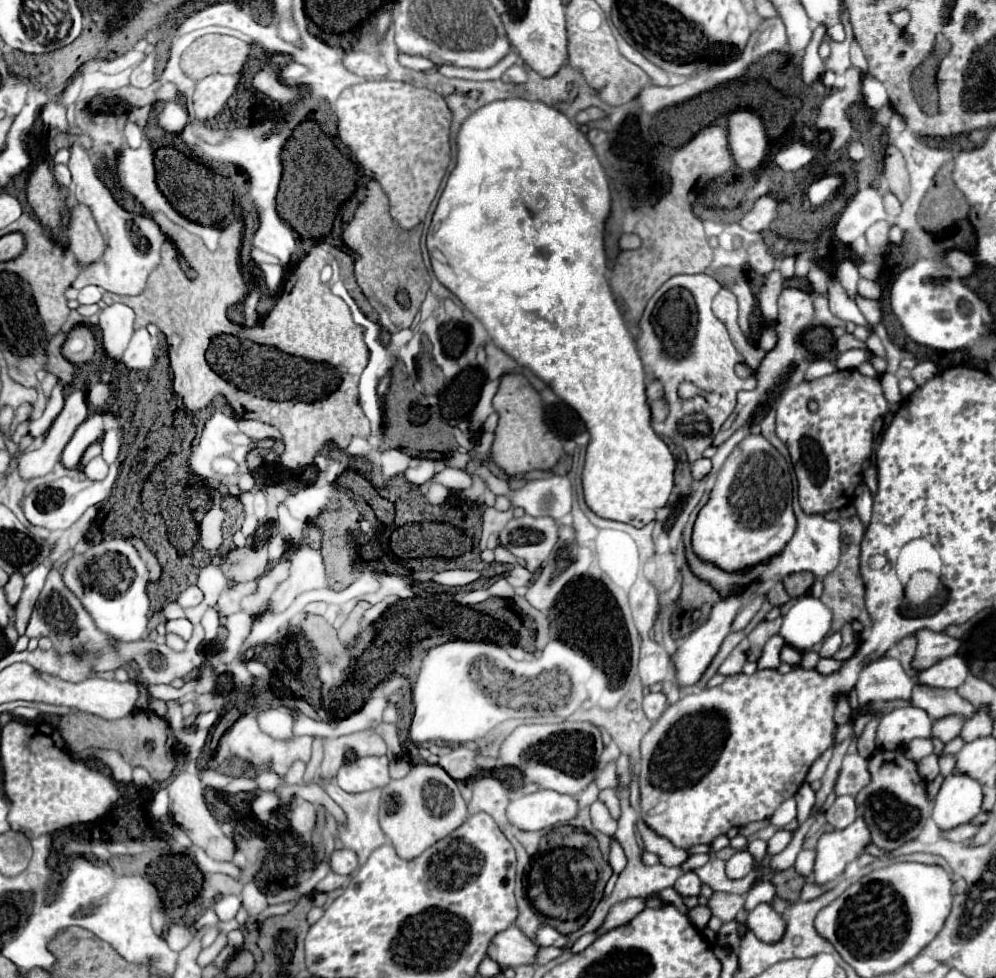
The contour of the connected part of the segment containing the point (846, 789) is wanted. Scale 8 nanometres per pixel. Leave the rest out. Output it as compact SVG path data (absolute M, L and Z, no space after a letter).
M853 741L843 759L843 767L835 785L835 795L857 795L869 781L871 775L867 771L867 759L859 755L857 743Z

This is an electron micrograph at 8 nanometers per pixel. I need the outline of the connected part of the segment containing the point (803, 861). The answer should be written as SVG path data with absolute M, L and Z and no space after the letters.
M801 849L795 861L795 869L797 873L809 877L813 873L813 863L815 863L815 851L813 849Z

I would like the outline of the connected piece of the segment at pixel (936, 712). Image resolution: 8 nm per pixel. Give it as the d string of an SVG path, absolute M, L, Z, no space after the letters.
M915 683L913 687L911 703L915 707L925 709L933 721L953 715L953 713L967 719L975 713L975 707L963 697L959 697L953 689L935 689L929 685L919 685L919 683Z

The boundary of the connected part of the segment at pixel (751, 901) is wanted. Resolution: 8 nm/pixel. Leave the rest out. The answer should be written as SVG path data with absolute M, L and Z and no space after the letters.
M763 881L763 883L755 885L745 899L747 911L755 909L755 905L759 905L759 903L771 903L773 897L775 897L775 885L771 881Z

